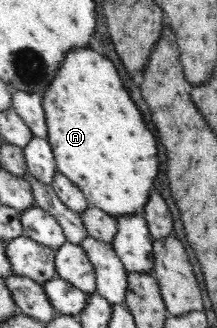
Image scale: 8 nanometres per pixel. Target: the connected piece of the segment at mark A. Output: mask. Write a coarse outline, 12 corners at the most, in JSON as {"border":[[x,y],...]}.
{"border":[[64,56],[43,94],[57,170],[142,214],[158,144],[112,61]]}

